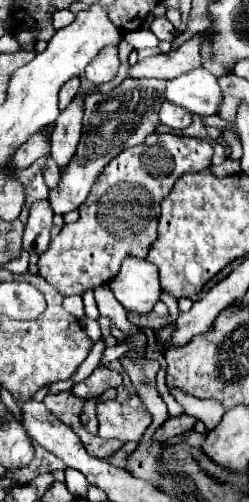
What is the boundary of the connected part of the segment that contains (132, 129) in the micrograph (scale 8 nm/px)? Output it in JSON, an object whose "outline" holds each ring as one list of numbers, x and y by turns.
{"outline":[[125,78,117,88,113,88,107,94,89,94,85,98,85,116,83,116,83,136,77,148,77,156,71,160,71,164,61,172,61,184,57,190,51,190,49,202,55,214,67,214,71,210,77,210,83,200,87,198,95,178,99,172,109,164,111,158,115,158,121,150,131,148,135,144,141,144,147,134,155,132,159,118,157,110,161,106,165,80,153,80,153,78]]}

